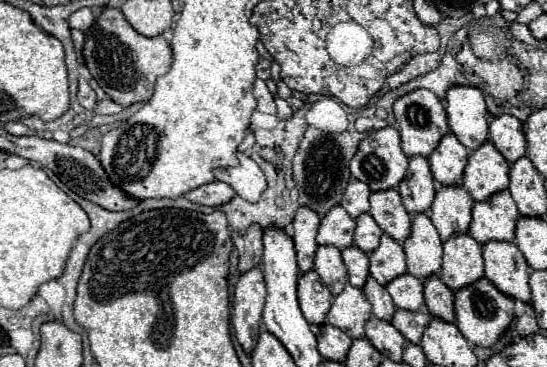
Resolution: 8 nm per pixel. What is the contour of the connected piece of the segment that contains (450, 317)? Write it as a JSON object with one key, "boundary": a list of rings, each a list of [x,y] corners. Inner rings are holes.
{"boundary":[[[436,275],[424,281],[424,299],[432,317],[454,323],[454,293]]]}

